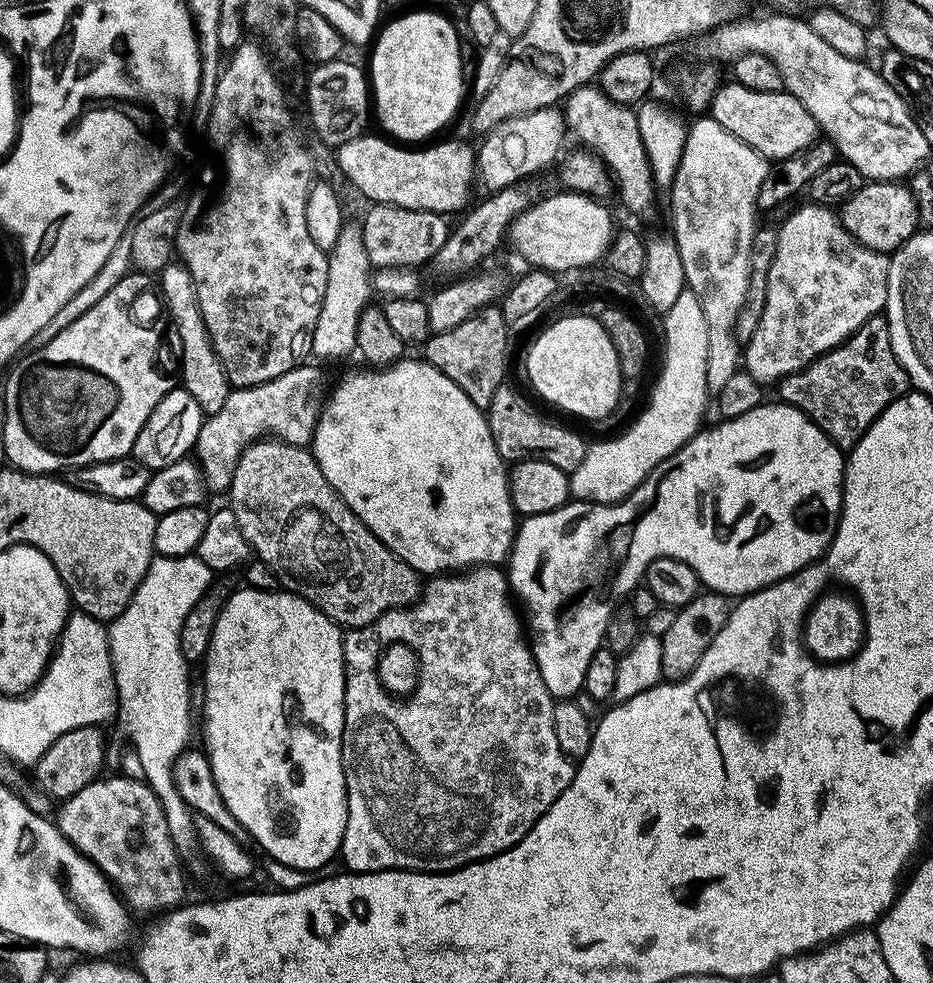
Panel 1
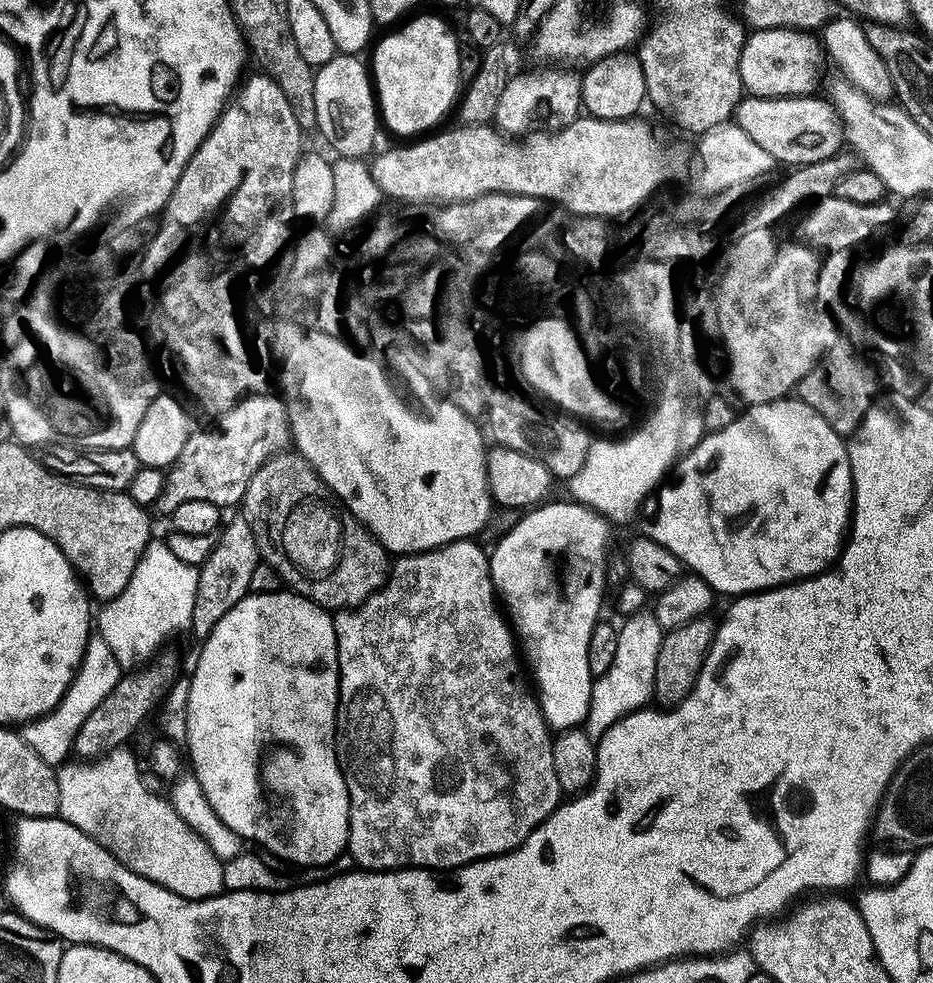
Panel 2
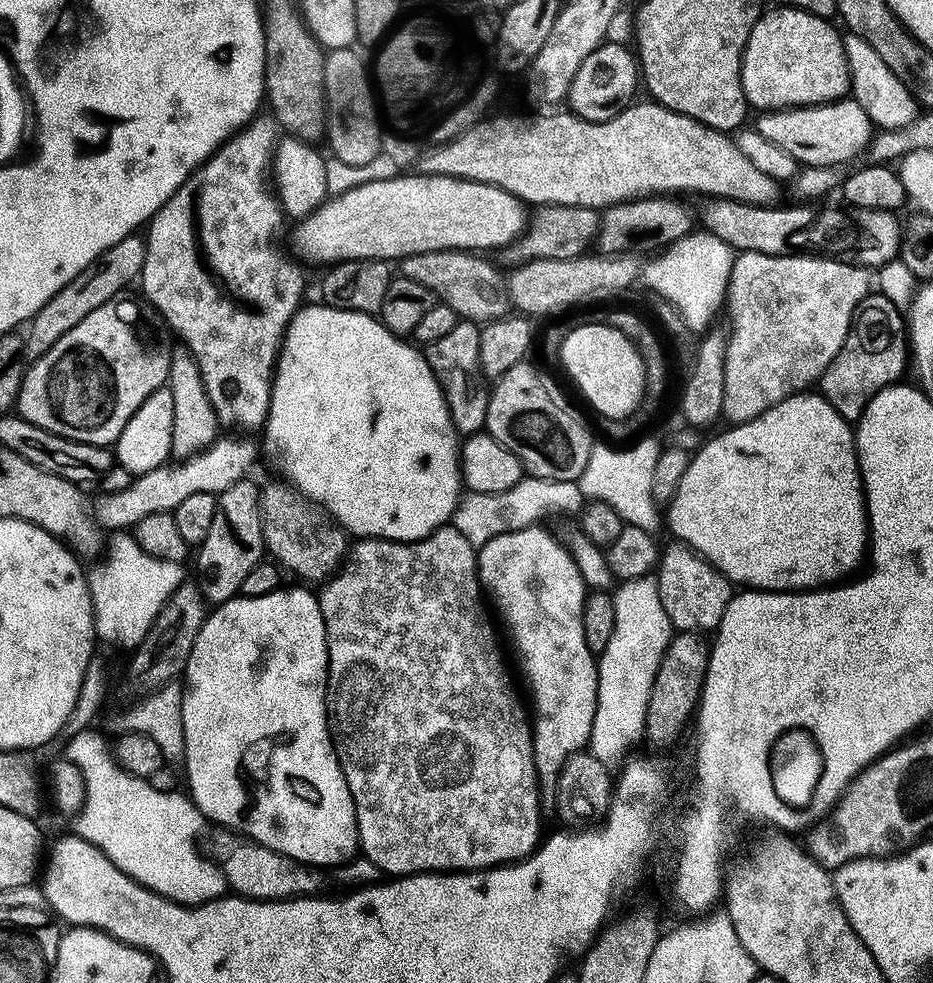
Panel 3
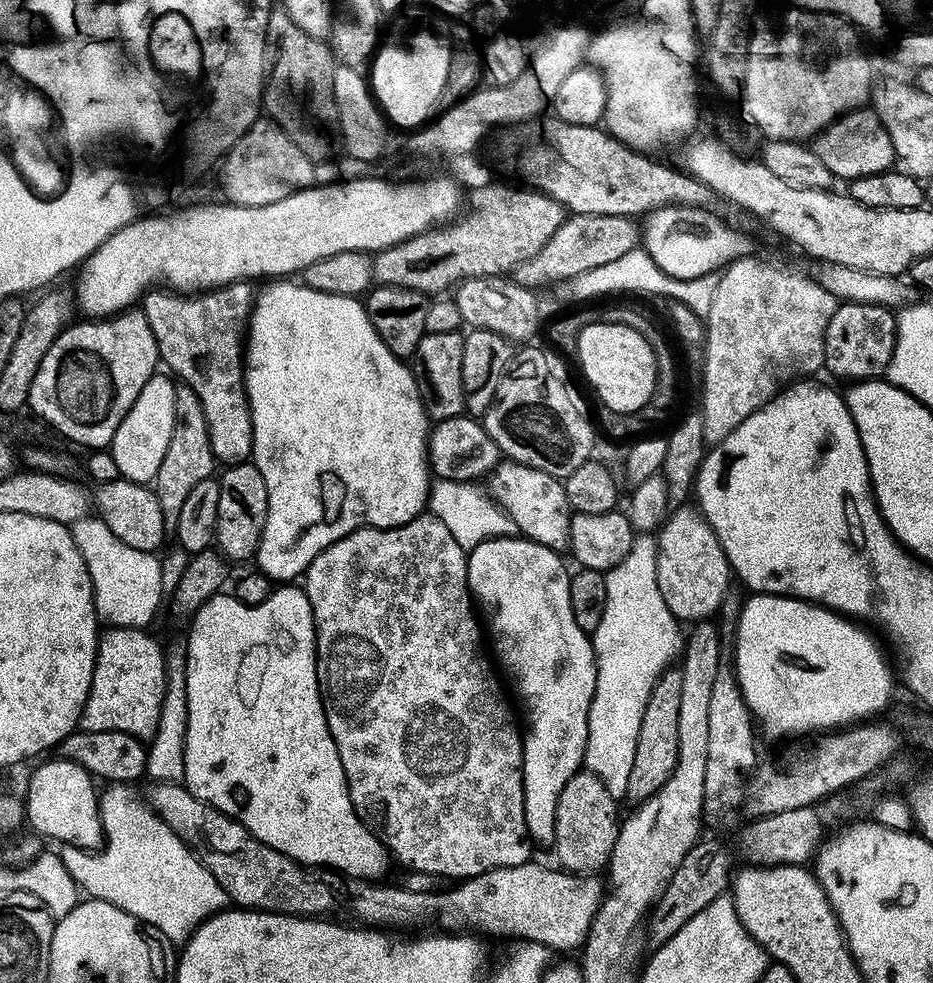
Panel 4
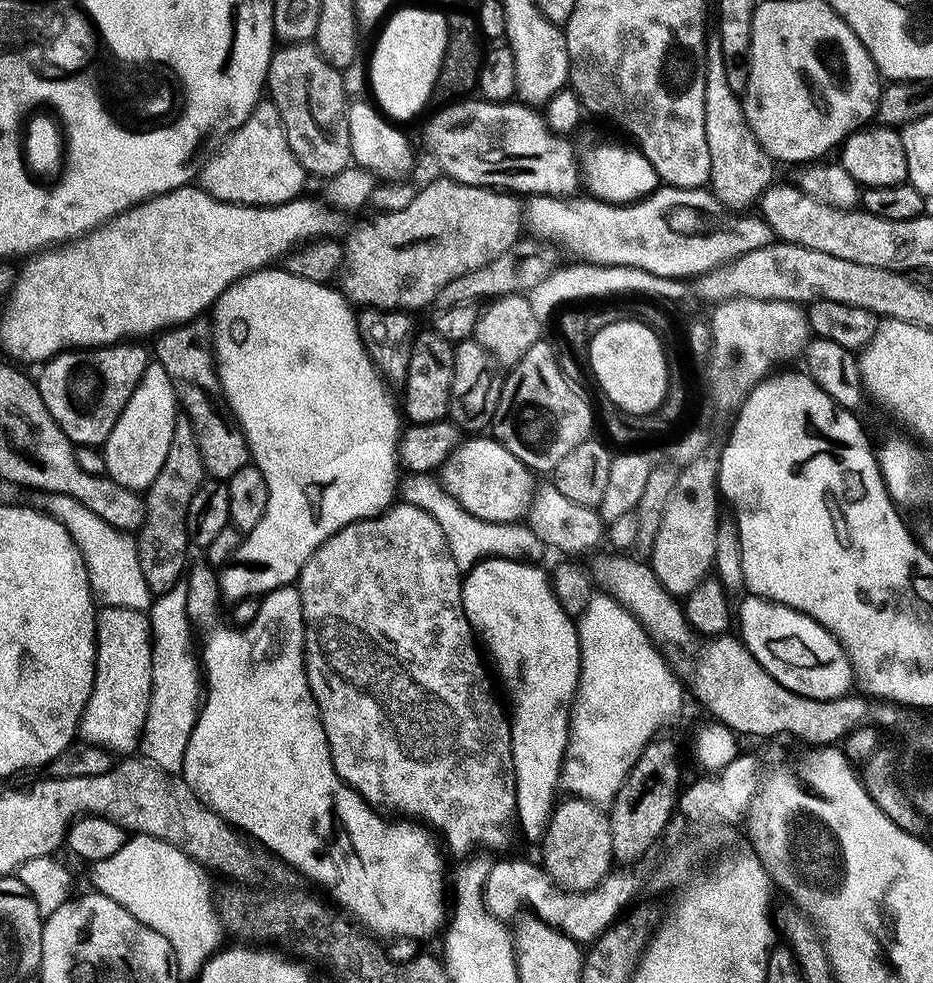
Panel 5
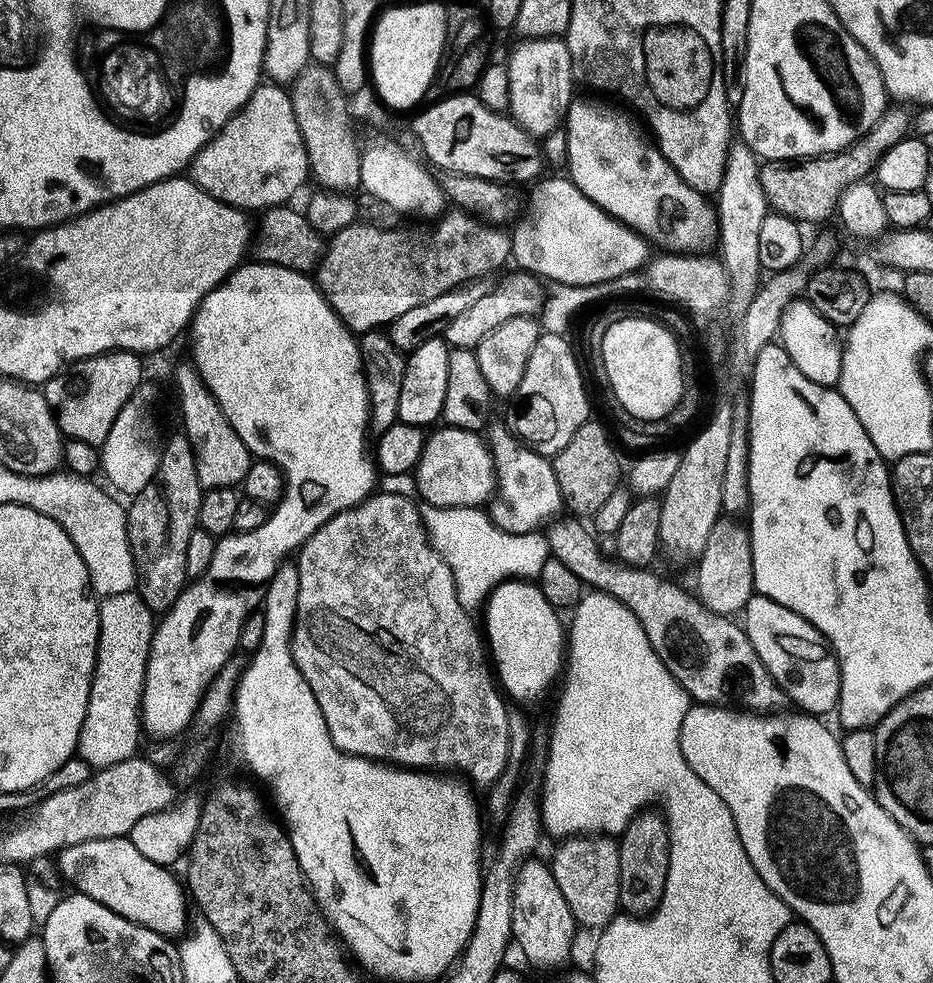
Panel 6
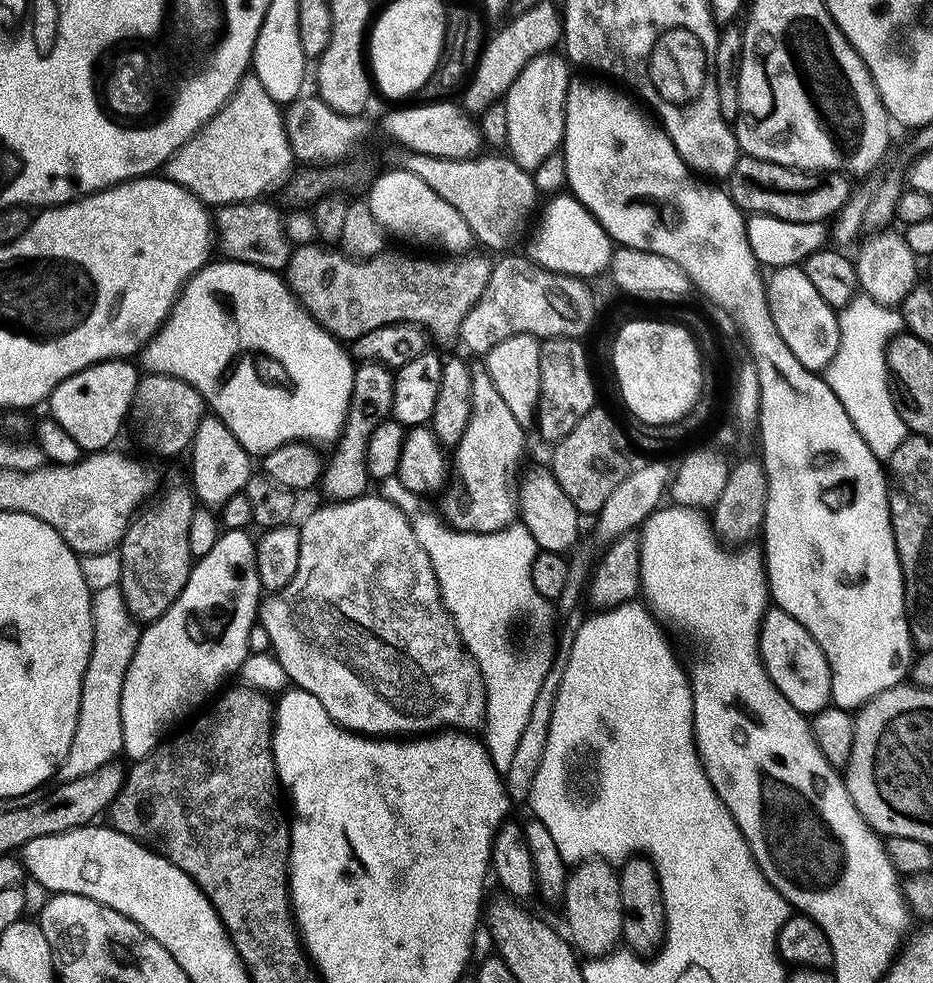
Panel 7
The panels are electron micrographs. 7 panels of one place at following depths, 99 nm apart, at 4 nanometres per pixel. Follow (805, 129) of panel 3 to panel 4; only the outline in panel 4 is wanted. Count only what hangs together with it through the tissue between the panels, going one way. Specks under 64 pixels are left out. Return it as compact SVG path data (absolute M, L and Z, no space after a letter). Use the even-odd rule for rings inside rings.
M871 107L857 108L828 125L814 140L816 157L830 170L833 177L851 182L866 174L887 172L897 163L896 151L890 142L890 134L882 126L878 114Z

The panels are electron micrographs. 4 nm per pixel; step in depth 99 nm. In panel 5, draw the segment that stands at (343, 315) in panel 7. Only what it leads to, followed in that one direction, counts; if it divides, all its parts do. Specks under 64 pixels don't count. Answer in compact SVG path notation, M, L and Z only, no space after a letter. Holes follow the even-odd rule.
M439 179L430 181L420 193L415 193L405 209L373 215L373 220L358 225L349 234L344 244L344 266L338 277L339 291L343 292L349 304L361 309L403 310L435 305L439 292L454 278L486 266L521 239L526 216L513 193Z

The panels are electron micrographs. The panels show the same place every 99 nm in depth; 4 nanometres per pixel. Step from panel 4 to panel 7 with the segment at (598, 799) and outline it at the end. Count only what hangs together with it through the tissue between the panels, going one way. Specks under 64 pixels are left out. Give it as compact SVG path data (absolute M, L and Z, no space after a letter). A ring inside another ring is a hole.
M595 858L581 863L575 870L576 873L573 871L567 877L562 895L568 928L572 931L571 943L585 957L606 956L621 943L624 934L624 907L617 869L611 863Z

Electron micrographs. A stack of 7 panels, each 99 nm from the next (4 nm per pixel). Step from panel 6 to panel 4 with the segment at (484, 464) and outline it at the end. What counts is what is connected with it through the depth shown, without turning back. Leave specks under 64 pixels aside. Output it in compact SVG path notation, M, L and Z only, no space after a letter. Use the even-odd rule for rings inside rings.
M506 458L496 465L496 471L489 475L487 484L489 495L511 517L517 531L525 539L534 540L559 553L569 547L572 511L559 477Z

